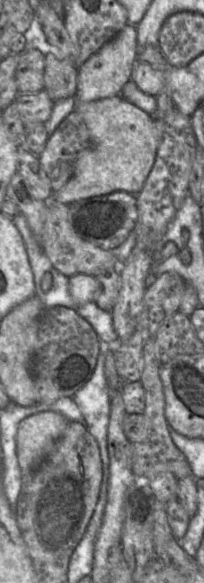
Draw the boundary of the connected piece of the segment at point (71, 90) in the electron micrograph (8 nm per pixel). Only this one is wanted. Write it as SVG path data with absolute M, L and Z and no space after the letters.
M53 52L45 55L44 90L54 101L74 97L77 90L78 68L66 59L59 59Z

